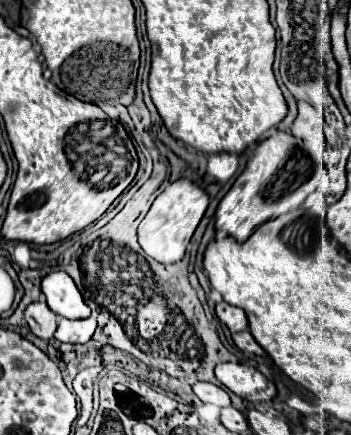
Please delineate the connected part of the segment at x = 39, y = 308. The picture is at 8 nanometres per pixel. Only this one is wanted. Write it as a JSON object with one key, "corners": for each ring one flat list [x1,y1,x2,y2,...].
{"corners":[[44,299,34,301,26,307,24,317,30,325,30,331,40,339,52,339,58,327,58,315,44,303]]}

